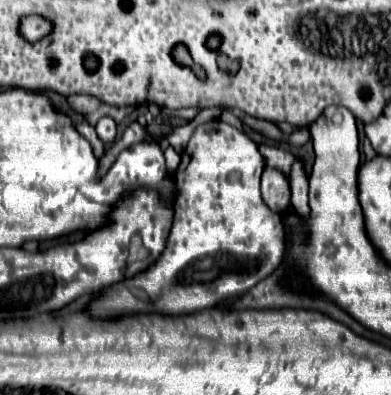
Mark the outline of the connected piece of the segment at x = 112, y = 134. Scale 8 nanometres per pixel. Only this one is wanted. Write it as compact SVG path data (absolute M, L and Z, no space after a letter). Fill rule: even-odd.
M102 116L96 124L96 132L104 144L112 144L116 138L116 122L110 116Z

